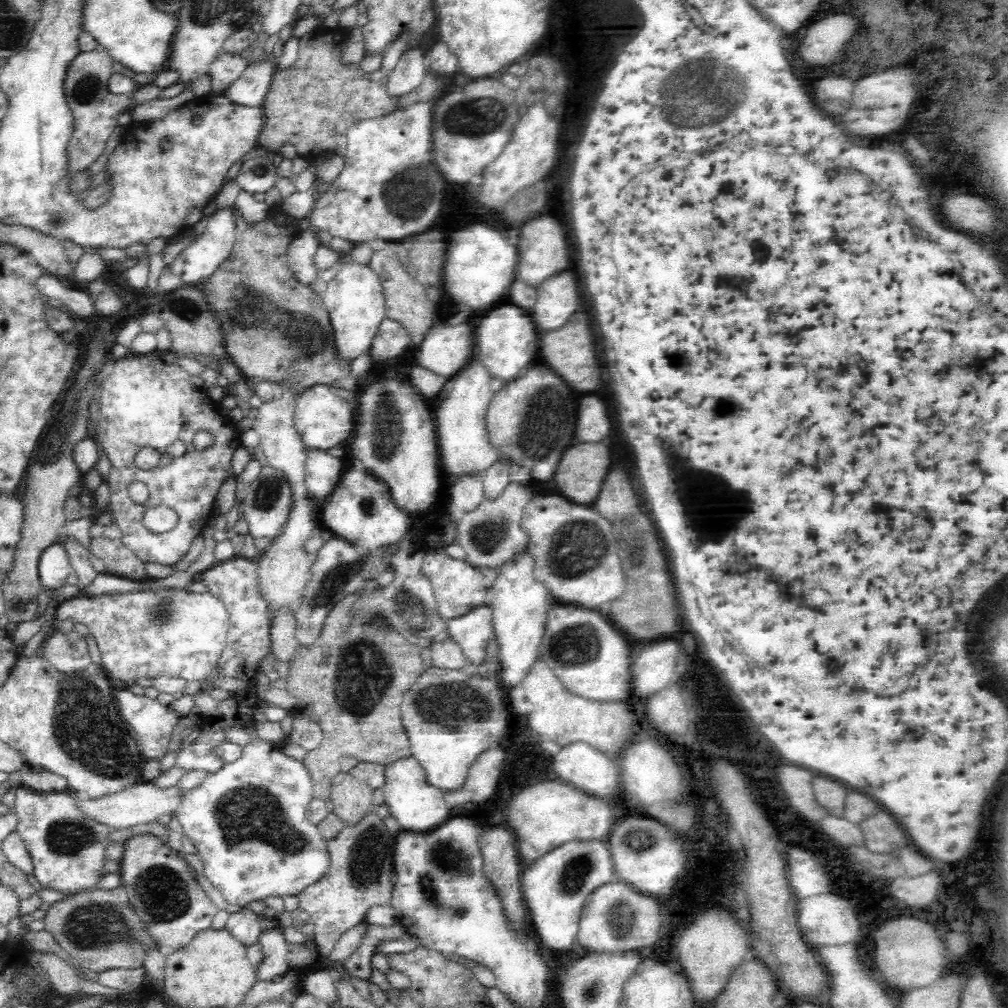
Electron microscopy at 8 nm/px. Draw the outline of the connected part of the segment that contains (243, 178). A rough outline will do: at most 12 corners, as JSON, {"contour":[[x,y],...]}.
{"contour":[[272,156],[242,162],[234,180],[242,191],[266,193],[277,175]]}

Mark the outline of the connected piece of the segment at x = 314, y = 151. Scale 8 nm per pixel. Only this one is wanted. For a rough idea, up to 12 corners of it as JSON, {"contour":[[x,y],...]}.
{"contour":[[315,27],[276,69],[258,144],[343,156],[398,109],[388,77],[340,67],[348,29]]}

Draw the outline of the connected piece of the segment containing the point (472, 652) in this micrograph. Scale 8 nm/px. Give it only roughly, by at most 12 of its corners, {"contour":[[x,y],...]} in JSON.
{"contour":[[477,606],[446,623],[467,664],[482,664],[494,639],[492,609]]}

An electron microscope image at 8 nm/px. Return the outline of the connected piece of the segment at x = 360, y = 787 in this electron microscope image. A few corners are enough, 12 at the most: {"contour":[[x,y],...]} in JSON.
{"contour":[[348,771],[332,778],[332,812],[357,823],[373,807],[373,790]]}

